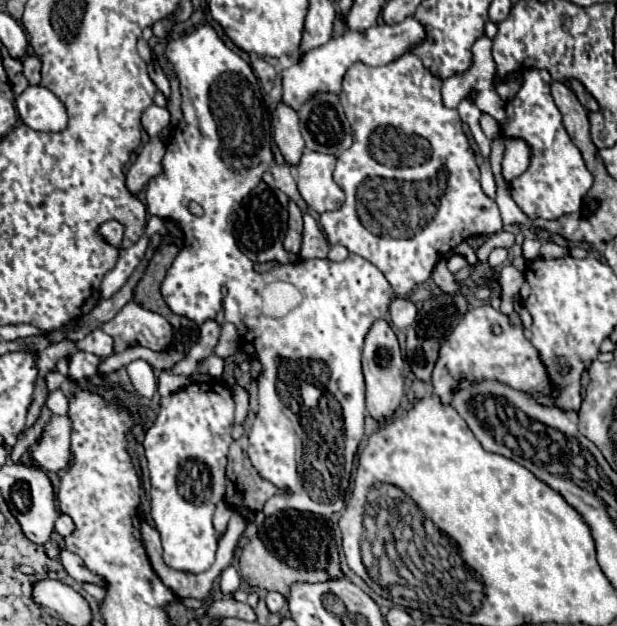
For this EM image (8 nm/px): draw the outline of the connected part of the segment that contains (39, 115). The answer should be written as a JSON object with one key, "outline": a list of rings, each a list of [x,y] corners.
{"outline":[[[29,85],[17,97],[17,111],[25,125],[35,131],[63,131],[67,127],[65,105],[47,87]]]}

